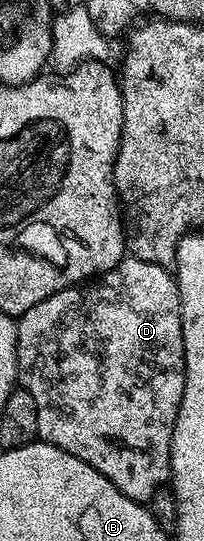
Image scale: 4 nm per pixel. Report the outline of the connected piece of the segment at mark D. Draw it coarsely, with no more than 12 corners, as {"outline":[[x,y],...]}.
{"outline":[[128,255],[17,320],[38,439],[121,494],[171,478],[168,269]]}

